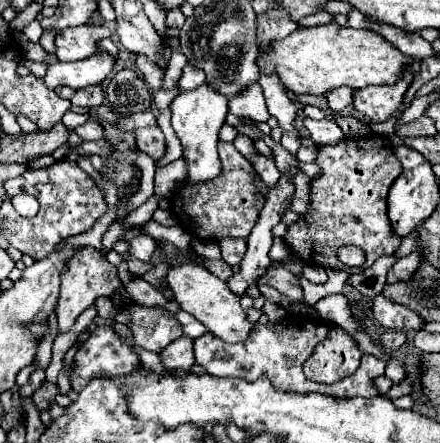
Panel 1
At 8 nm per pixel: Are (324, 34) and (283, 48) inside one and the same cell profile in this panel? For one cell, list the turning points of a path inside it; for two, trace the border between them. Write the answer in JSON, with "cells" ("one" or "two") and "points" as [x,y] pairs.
{"cells":"one","points":[[302,36]]}

